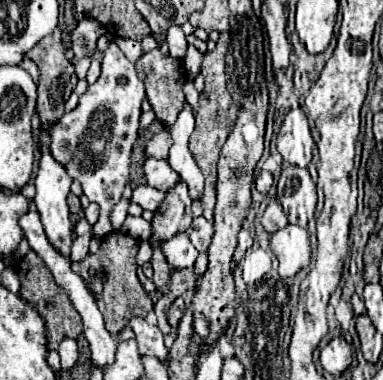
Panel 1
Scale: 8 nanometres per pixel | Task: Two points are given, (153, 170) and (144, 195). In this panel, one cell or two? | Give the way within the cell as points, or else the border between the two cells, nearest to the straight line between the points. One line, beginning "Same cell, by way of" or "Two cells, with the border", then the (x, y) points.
Two cells, with the border (145, 183), (147, 183), (147, 185), (151, 186), (152, 188), (156, 188), (156, 190), (166, 192)

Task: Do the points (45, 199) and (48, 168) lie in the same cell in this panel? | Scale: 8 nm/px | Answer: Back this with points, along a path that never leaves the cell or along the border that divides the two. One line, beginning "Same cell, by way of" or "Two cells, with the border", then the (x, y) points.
Same cell, by way of (52, 183)

